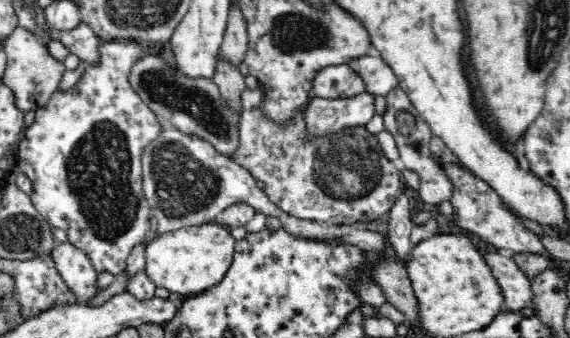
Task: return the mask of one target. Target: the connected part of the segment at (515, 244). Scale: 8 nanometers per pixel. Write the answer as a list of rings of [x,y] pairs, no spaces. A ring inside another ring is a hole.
[[[455,165],[443,167],[448,179],[453,183],[454,191],[451,204],[454,208],[454,219],[463,233],[477,235],[485,242],[495,246],[498,252],[514,254],[535,254],[541,256],[546,249],[540,238],[527,230],[518,217],[503,207],[503,200],[483,179],[471,175],[467,169],[459,169]]]

